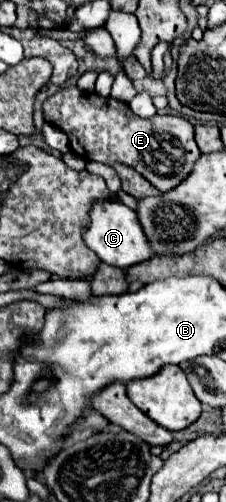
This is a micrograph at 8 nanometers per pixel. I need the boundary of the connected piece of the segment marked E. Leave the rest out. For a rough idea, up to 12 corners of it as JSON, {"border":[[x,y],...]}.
{"border":[[74,86],[44,118],[82,158],[128,164],[160,192],[200,156],[194,126],[144,120]]}

